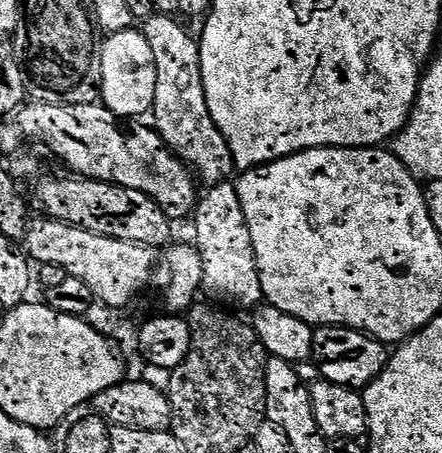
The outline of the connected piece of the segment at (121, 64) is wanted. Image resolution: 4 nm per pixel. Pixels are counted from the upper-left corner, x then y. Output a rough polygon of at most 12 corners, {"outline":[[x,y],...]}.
{"outline":[[140,28],[98,50],[103,105],[124,120],[156,101],[156,64]]}

